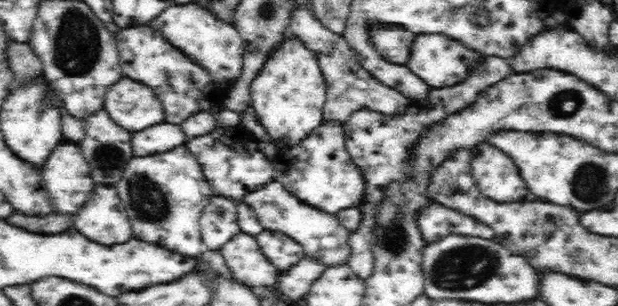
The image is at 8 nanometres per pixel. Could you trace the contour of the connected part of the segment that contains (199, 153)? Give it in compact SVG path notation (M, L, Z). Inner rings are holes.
M217 125L210 133L188 141L186 147L200 161L200 165L204 169L204 176L212 186L212 195L216 194L240 202L246 192L259 185L275 181L276 160L270 161L260 151L258 141L255 141L255 137L242 125Z

